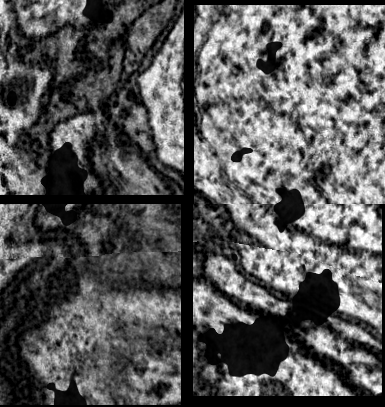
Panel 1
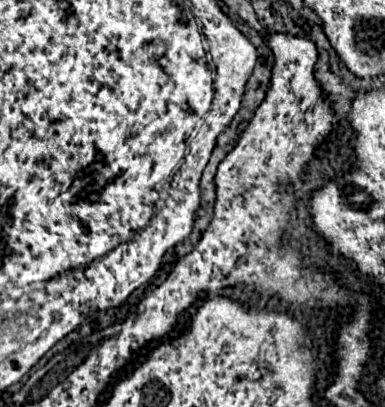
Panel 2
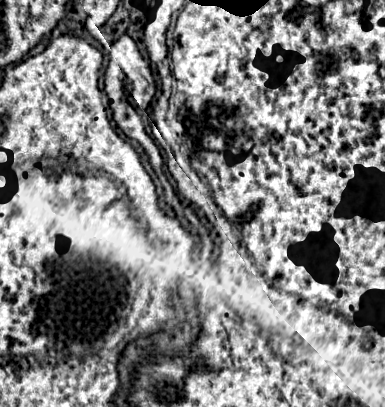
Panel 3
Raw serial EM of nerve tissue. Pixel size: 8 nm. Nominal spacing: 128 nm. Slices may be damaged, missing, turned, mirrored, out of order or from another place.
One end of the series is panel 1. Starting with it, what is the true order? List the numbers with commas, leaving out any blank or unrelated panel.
1, 2, 3

